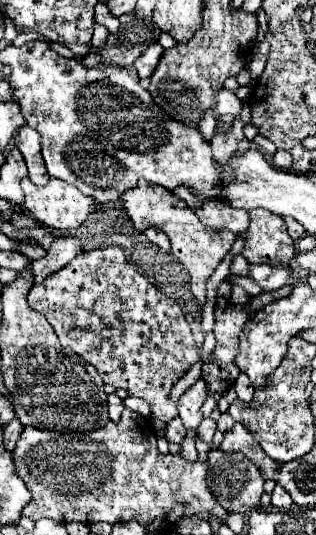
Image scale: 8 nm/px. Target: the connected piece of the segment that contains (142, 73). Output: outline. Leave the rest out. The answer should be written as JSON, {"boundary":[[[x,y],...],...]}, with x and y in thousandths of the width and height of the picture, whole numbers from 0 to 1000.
{"boundary":[[[481,82],[481,86],[468,86],[468,93],[456,101],[443,101],[430,108],[424,123],[430,123],[443,146],[475,146],[475,138],[487,135],[487,127],[494,127],[513,97],[519,97],[519,90],[506,82]]]}

